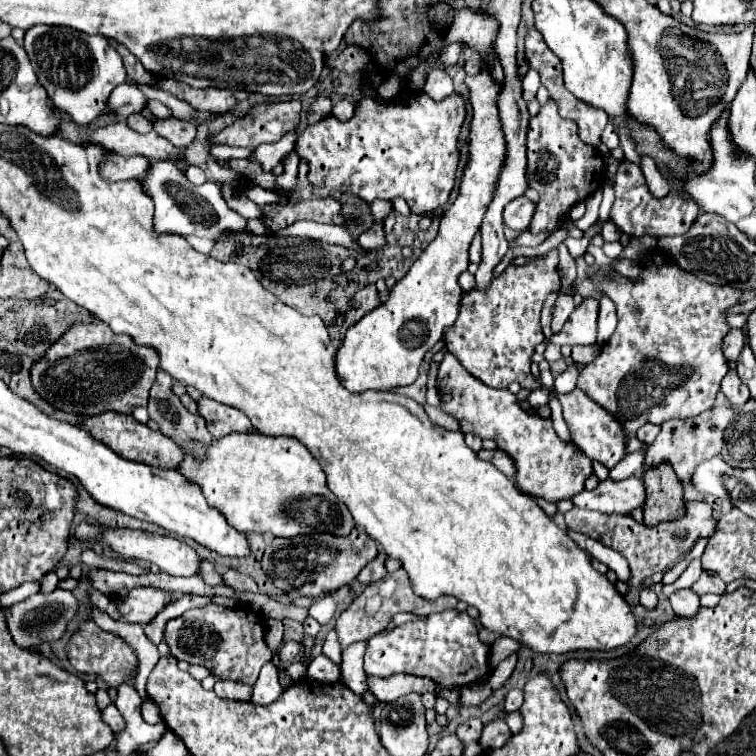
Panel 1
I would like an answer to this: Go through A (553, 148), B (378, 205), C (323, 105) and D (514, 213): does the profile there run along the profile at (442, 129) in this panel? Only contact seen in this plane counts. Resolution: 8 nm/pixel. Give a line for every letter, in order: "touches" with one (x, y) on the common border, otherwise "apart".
A: apart
B: touches (380, 199)
C: touches (320, 119)
D: apart

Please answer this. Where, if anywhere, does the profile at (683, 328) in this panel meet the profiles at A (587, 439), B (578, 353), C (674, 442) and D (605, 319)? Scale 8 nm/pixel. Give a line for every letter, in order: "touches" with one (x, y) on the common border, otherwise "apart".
A: touches (604, 408)
B: touches (593, 358)
C: touches (688, 417)
D: touches (616, 316)

